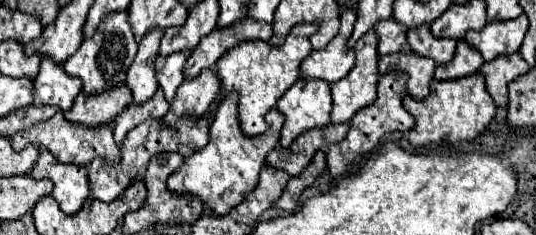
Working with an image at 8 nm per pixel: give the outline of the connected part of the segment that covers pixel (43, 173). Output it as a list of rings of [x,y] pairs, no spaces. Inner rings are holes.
[[[47,149],[41,151],[37,163],[31,171],[33,179],[51,179],[55,183],[53,187],[53,199],[59,203],[61,211],[67,215],[75,215],[89,197],[89,179],[87,179],[87,167],[71,165],[71,163],[59,163]]]

